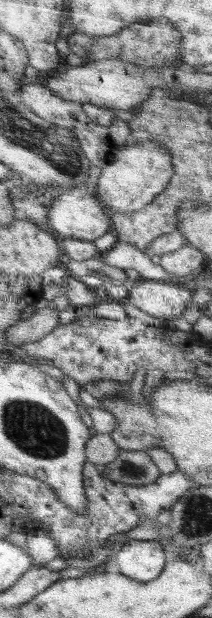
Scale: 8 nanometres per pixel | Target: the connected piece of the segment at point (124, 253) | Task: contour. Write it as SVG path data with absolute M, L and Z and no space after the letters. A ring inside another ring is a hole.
M116 242L110 251L104 252L102 255L102 262L105 265L109 265L111 267L120 268L122 270L134 269L139 274L140 277L144 280L164 280L169 281L168 279L175 279L170 275L170 273L166 272L160 265L155 265L152 263L151 259L144 255L143 251L140 249L136 249L134 245L130 245L130 243L122 243Z

